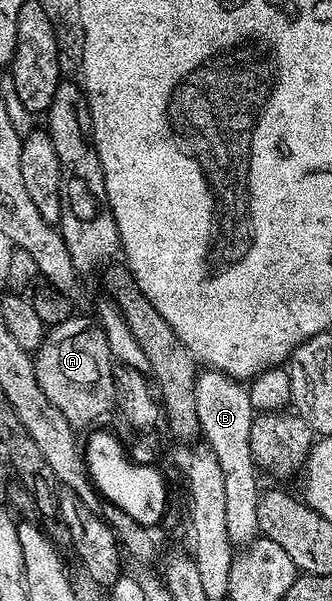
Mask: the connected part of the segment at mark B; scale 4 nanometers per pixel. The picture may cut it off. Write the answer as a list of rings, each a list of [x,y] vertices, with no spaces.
[[[201,370],[197,373],[195,382],[195,404],[197,406],[197,417],[201,423],[200,435],[204,443],[214,452],[219,460],[220,469],[223,470],[224,489],[227,500],[227,534],[233,546],[249,546],[258,539],[257,511],[262,493],[257,492],[257,475],[259,469],[251,454],[251,426],[255,410],[251,406],[249,389],[242,381],[235,380],[225,372],[216,370]]]

